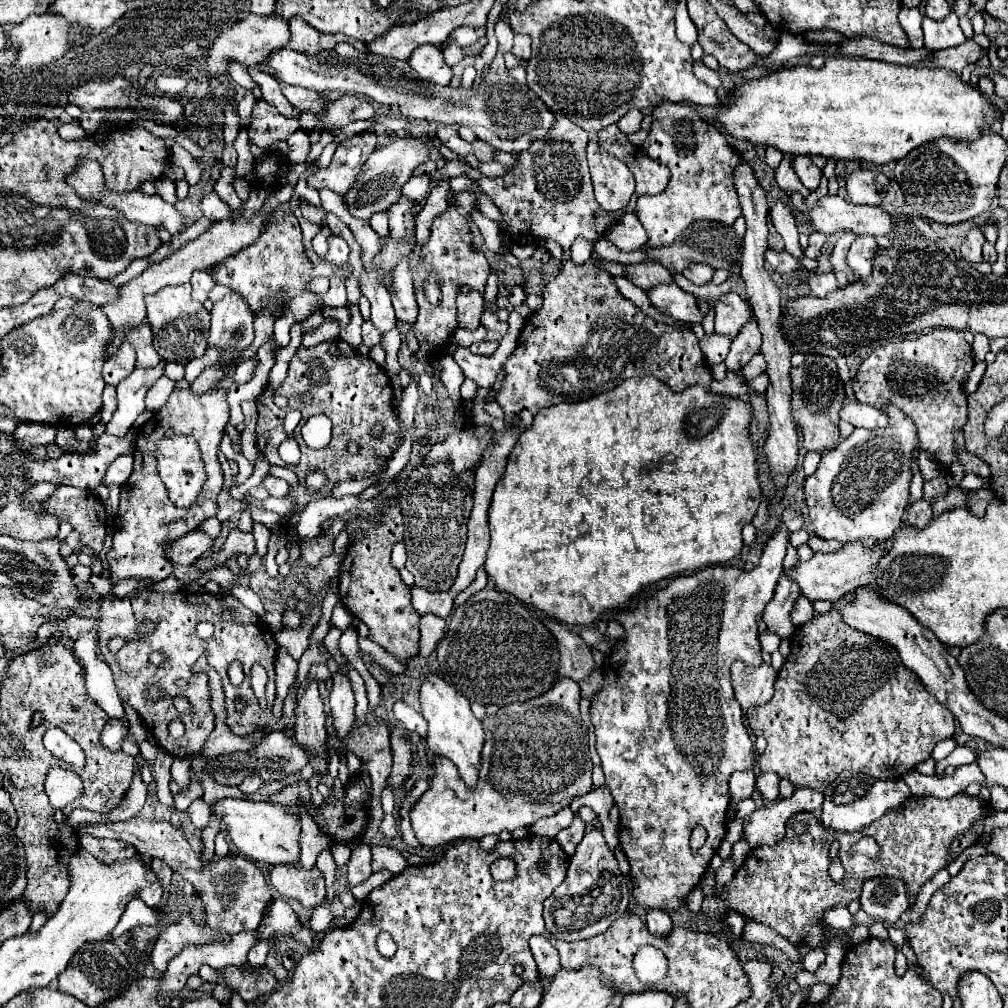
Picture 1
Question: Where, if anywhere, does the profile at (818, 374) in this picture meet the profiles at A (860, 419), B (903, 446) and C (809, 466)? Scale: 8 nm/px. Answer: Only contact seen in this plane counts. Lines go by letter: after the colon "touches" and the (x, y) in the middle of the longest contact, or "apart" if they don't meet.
A: touches (841, 409)
B: touches (832, 448)
C: touches (814, 451)

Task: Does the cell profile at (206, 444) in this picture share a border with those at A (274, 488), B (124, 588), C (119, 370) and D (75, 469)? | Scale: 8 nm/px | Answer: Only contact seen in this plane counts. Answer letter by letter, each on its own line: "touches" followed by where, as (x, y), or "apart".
A: apart
B: touches (135, 578)
C: apart
D: touches (134, 442)

